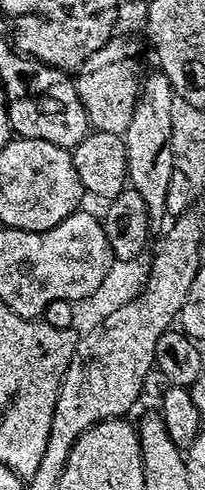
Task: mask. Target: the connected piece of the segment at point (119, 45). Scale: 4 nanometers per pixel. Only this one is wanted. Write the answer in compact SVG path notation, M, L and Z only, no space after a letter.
M115 37L96 49L96 53L92 53L92 57L88 57L88 61L77 68L76 82L80 101L93 130L122 135L128 129L140 94L137 55L138 47L132 40Z

